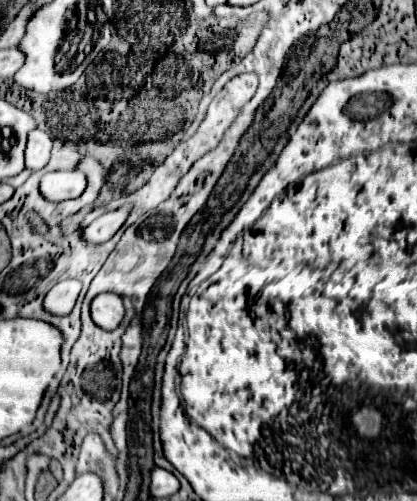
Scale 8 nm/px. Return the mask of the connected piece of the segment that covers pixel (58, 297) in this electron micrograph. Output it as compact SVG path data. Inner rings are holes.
M63 280L47 292L43 306L45 306L45 310L49 310L53 314L65 316L73 310L79 292L81 292L81 282L79 280Z

